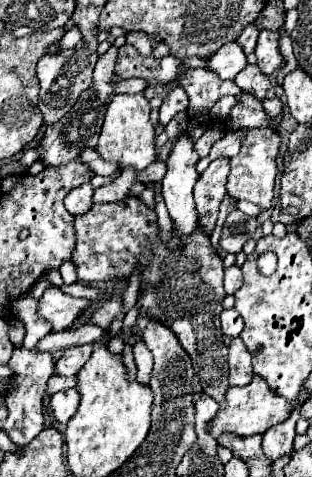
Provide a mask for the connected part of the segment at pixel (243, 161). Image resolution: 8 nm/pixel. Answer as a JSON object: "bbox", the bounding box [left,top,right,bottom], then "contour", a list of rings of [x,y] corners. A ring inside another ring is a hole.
{"bbox":[228,129,280,209],"contour":[[[240,129],[244,131],[242,147],[236,157],[230,159],[230,175],[228,175],[228,195],[234,199],[256,203],[262,209],[270,209],[274,197],[274,181],[276,181],[276,157],[280,149],[280,137],[276,133],[268,133],[268,129]]]}

